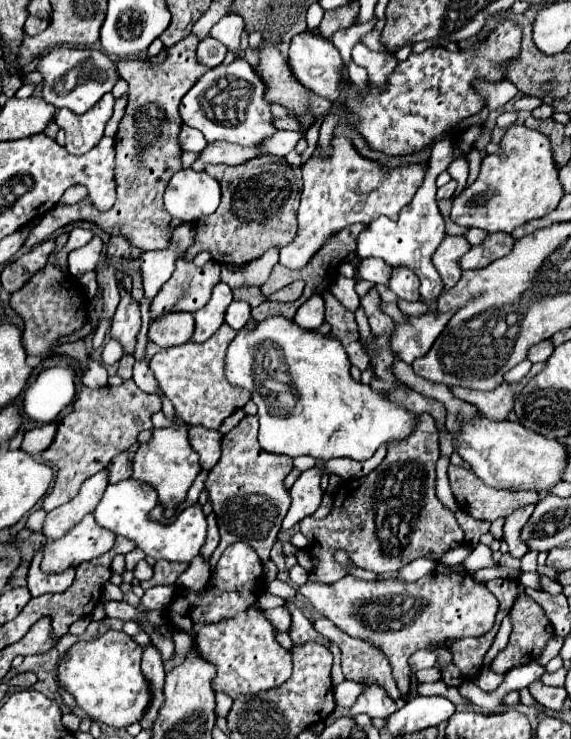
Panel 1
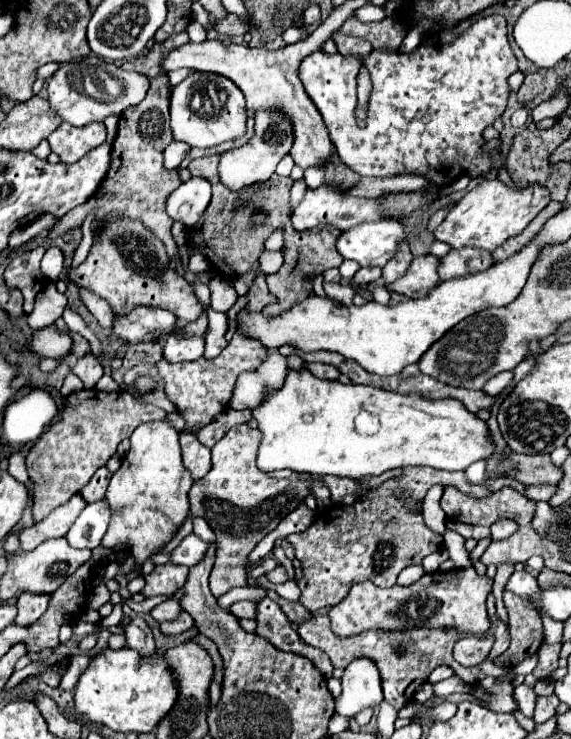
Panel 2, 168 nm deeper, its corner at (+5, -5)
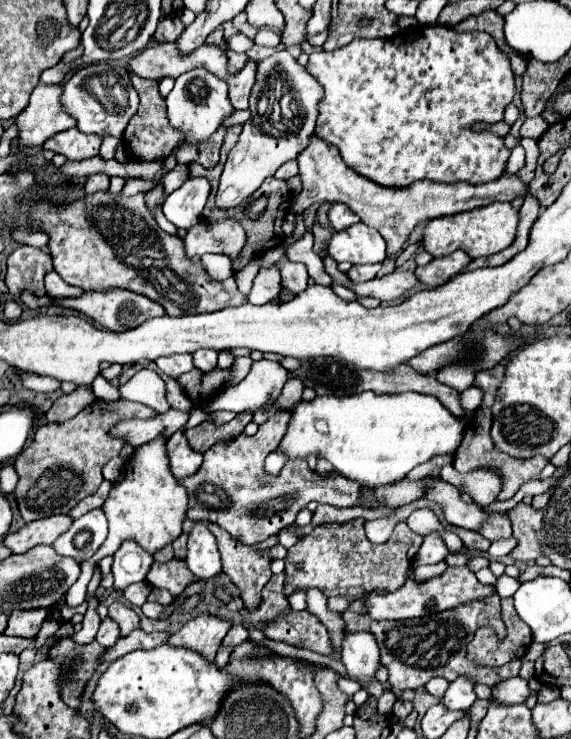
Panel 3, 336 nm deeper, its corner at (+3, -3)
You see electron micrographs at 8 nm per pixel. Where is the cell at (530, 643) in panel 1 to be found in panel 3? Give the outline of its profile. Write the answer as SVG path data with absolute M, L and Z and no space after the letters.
M513 598L501 599L501 615L506 626L506 638L500 640L494 632L494 628L482 626L474 640L468 644L468 658L476 664L484 666L502 666L508 660L522 658L532 644L532 632L528 624L520 620L520 616L514 610Z

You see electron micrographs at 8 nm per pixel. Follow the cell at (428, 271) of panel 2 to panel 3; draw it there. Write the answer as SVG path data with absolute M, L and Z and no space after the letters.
M396 270L392 274L386 274L382 278L374 278L374 280L368 280L368 282L362 282L362 284L354 284L354 282L348 282L344 284L346 288L350 288L356 298L362 298L362 296L372 296L372 298L378 298L380 302L392 302L396 298L402 296L402 292L408 292L410 288L414 288L418 284L414 272L402 272L402 270Z

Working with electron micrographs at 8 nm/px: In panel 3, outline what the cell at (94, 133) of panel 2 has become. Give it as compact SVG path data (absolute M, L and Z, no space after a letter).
M78 128L58 132L56 136L44 142L44 150L62 154L70 162L80 162L80 160L98 156L98 148L100 148L100 136L82 134Z

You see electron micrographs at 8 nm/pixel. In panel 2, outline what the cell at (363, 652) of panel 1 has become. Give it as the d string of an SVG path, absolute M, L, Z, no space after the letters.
M488 596L488 616L490 616L490 636L494 636L494 646L488 654L488 658L474 666L474 668L466 668L462 664L458 664L452 658L452 648L454 642L458 640L458 632L454 630L402 630L402 632L382 632L382 630L370 630L370 632L362 632L350 638L340 638L330 630L330 620L326 614L314 614L308 622L298 626L298 634L300 638L310 644L316 646L320 650L324 650L334 668L346 668L354 658L366 656L368 660L372 660L380 672L382 678L382 688L384 688L384 700L394 706L396 710L404 708L412 698L414 698L414 690L418 686L426 683L428 674L432 672L432 668L436 668L438 664L446 664L454 670L454 674L458 678L462 678L468 684L476 684L480 682L484 676L500 676L506 672L506 668L498 668L494 666L494 658L500 656L508 644L510 644L510 634L506 630L506 626L500 622L500 618L496 616L496 606L494 606L494 596Z

